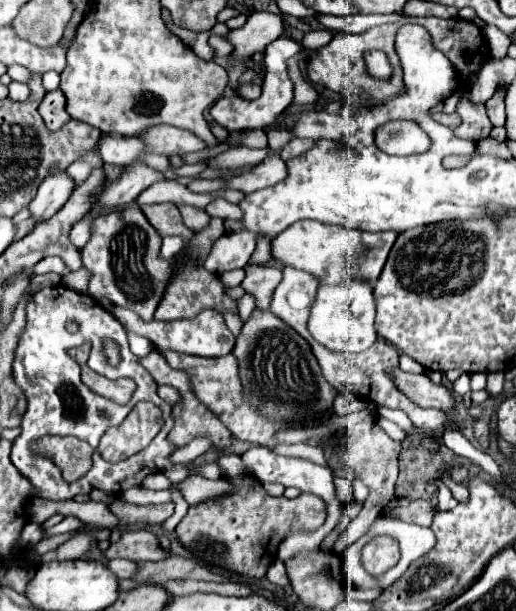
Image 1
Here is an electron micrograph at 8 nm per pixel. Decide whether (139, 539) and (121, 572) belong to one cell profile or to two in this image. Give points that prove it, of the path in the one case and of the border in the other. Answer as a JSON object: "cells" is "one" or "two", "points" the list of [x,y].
{"cells":"two","points":[[108,561],[121,558],[128,559],[137,563]]}

